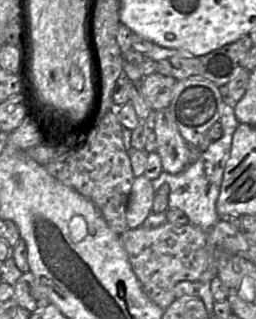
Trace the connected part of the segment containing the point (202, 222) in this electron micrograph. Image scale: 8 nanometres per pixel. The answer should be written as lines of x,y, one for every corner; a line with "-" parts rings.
222,102
220,122
223,128
222,137
212,142
194,164
188,165
183,172
176,175
163,171
158,178
152,180
155,192
164,183
169,185
168,209
183,211
189,218
189,224
204,231
209,231
220,219
216,211
216,202
219,197
224,170
230,157
233,135
238,124
240,124
235,116
234,107

